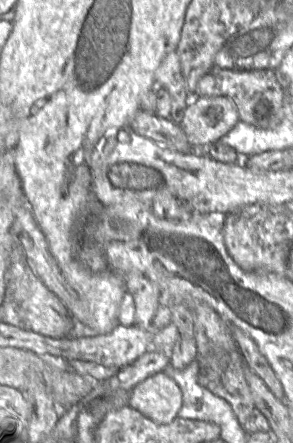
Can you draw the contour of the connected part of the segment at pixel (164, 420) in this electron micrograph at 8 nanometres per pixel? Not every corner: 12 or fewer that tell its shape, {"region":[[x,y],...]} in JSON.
{"region":[[159,372],[131,390],[128,406],[158,424],[178,417],[182,392]]}

